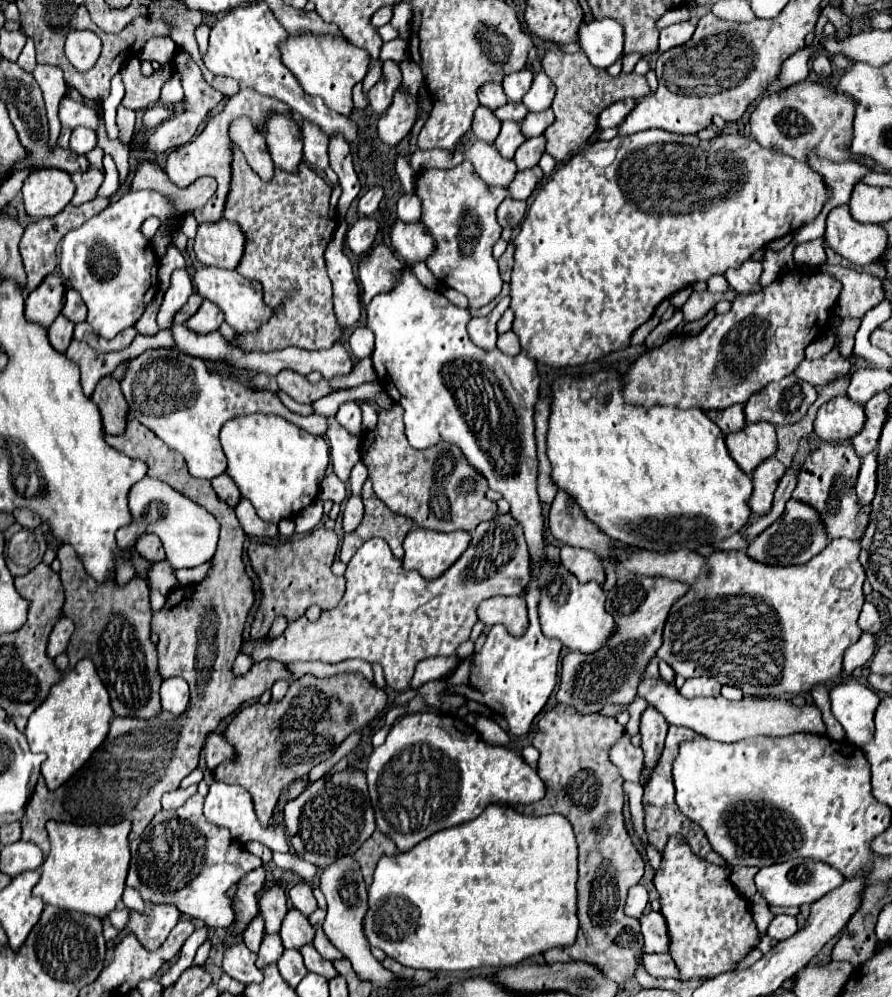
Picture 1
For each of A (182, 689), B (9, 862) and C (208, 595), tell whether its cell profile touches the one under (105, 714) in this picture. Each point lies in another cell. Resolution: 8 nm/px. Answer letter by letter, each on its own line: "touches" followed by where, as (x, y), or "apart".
A: apart
B: apart
C: touches (87, 760)

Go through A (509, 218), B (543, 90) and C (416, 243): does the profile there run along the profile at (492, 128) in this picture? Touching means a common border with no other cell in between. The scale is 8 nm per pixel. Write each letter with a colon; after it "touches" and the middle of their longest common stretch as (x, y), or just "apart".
A: apart
B: apart
C: apart

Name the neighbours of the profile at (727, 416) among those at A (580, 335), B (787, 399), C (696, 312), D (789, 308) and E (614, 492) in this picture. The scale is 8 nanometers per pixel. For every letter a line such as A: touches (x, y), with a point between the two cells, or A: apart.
A: apart
B: touches (744, 413)
C: apart
D: touches (731, 406)
E: touches (719, 428)

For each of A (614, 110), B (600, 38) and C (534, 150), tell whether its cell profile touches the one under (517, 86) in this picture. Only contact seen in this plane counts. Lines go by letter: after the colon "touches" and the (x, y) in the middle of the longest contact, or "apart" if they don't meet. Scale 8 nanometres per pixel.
A: apart
B: apart
C: apart

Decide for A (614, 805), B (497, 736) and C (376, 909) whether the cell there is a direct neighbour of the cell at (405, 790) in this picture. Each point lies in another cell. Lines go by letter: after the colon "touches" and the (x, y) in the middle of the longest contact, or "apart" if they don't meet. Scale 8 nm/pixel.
A: touches (544, 786)
B: touches (488, 742)
C: touches (455, 826)

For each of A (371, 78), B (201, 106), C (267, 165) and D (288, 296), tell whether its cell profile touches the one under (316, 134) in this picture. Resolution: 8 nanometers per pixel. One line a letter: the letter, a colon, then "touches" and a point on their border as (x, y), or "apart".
A: apart
B: apart
C: apart
D: touches (310, 165)

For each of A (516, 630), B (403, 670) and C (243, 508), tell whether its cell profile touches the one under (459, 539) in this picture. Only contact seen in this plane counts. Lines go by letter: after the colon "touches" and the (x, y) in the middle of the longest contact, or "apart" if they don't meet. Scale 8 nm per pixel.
A: apart
B: touches (443, 572)
C: apart

